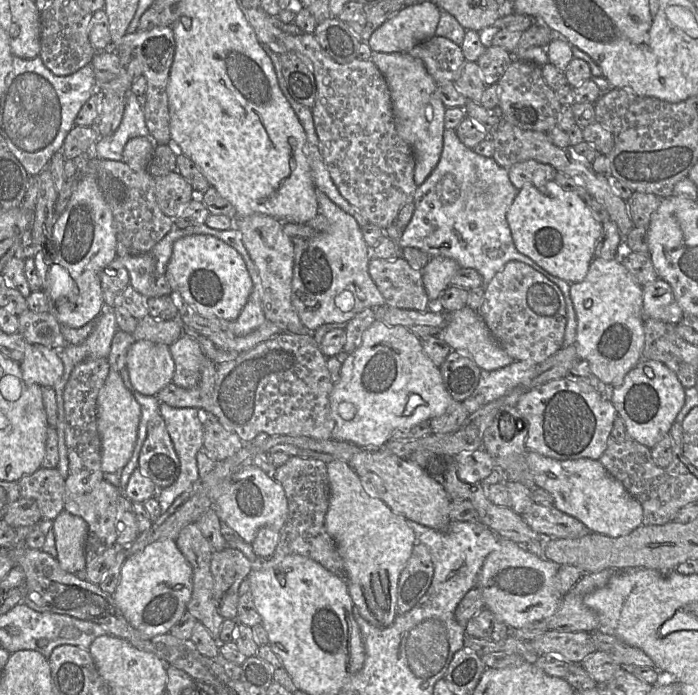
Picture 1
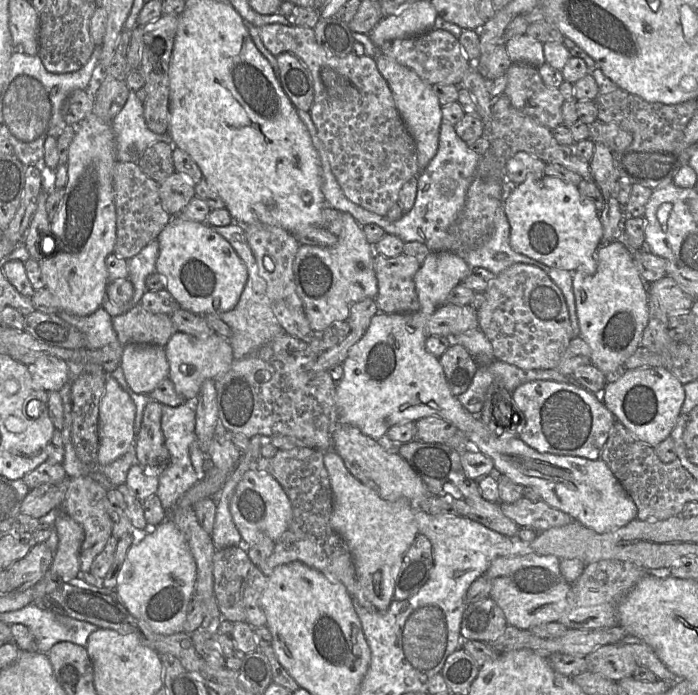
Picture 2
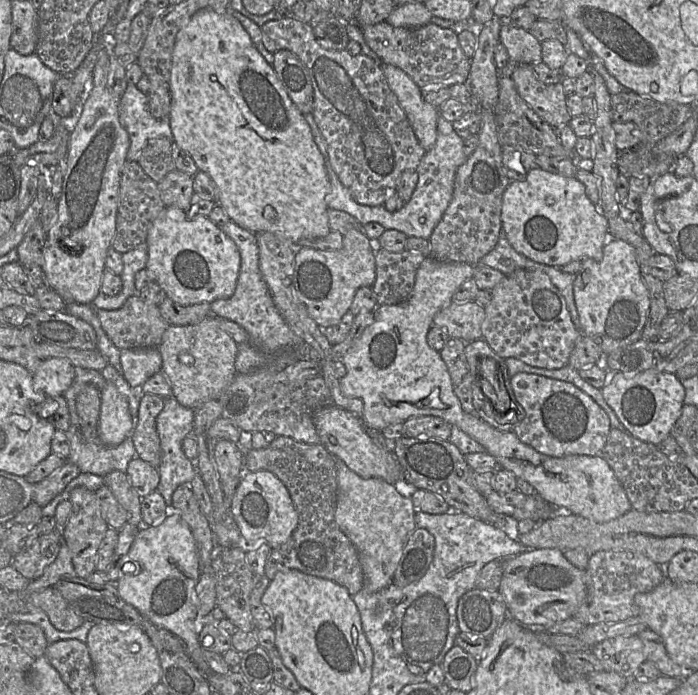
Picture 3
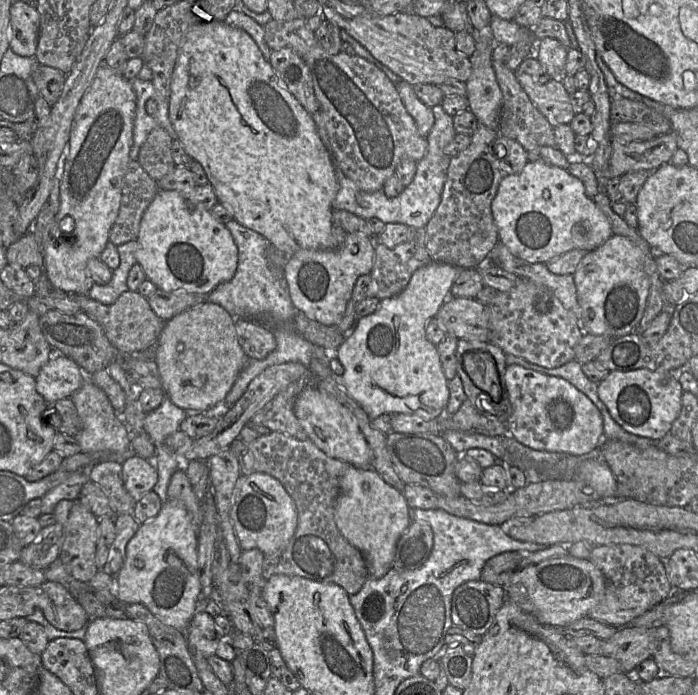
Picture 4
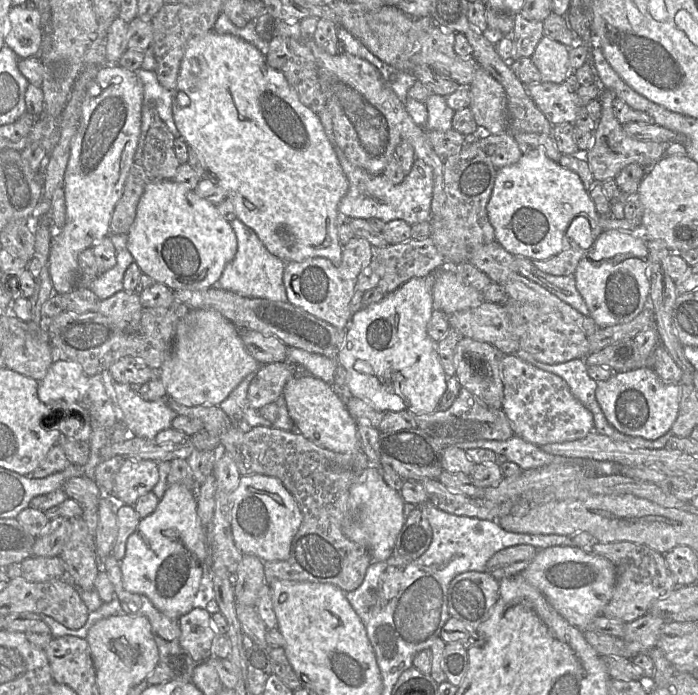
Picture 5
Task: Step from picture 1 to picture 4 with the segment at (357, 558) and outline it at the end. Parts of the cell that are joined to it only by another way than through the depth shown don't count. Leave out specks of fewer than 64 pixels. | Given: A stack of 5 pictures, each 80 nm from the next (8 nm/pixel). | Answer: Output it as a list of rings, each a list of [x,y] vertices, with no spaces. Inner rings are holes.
[[[347,468],[340,480],[335,522],[343,537],[363,555],[368,577],[382,578],[393,567],[399,538],[411,524],[403,494],[387,484],[373,469]]]

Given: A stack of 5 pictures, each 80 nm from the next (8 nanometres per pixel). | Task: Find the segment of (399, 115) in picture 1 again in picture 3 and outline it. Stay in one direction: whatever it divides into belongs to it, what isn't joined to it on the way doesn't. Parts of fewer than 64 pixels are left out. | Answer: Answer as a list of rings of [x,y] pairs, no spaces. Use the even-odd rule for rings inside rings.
[[[388,63],[379,66],[404,110],[419,143],[426,152],[429,151],[437,138],[438,108],[423,99],[421,88],[403,70]]]

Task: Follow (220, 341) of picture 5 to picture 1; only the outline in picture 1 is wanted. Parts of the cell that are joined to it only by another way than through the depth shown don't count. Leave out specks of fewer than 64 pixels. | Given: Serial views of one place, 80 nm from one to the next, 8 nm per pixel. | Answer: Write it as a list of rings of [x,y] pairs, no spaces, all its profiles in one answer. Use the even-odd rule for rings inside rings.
[[[181,335],[169,349],[175,362],[172,382],[185,389],[198,386],[200,366],[205,356],[200,343],[190,336]]]

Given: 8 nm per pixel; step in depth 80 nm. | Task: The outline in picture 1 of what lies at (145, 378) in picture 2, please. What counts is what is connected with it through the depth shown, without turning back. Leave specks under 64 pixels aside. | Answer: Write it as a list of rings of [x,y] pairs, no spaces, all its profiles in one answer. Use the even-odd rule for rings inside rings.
[[[138,340],[128,350],[126,369],[137,392],[157,396],[160,390],[172,382],[175,362],[168,345]]]

